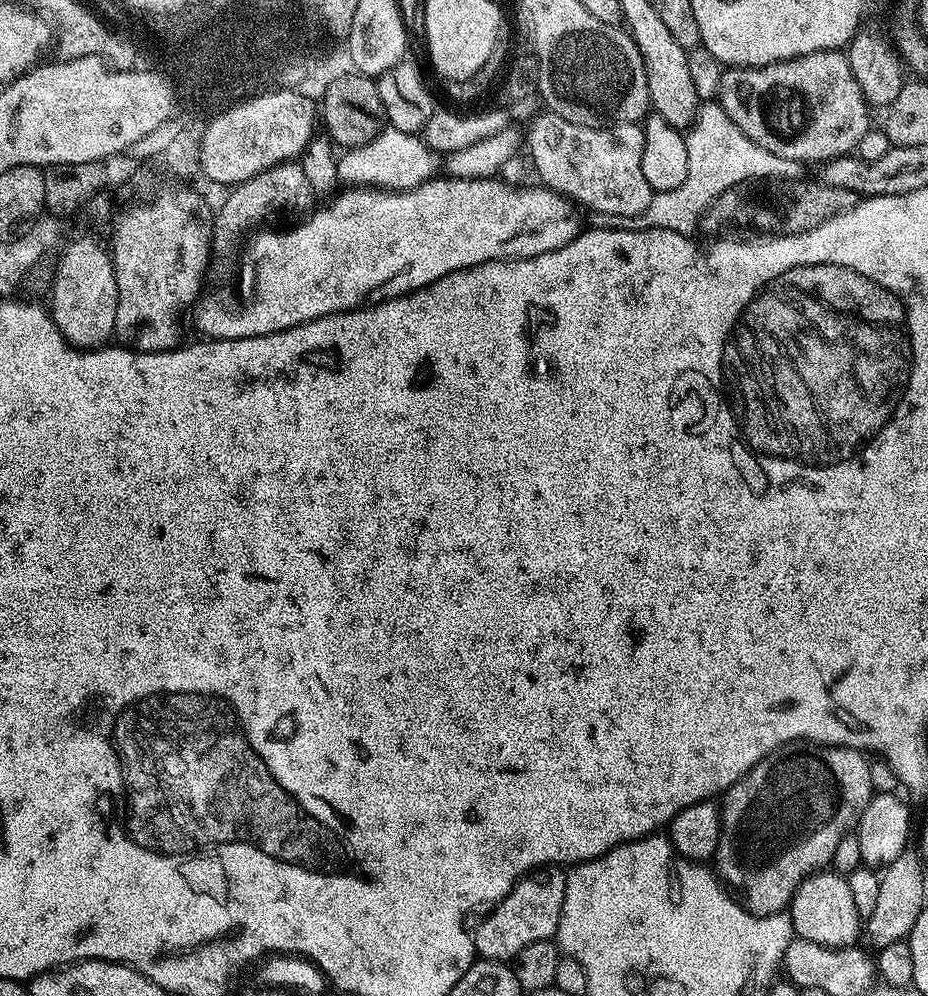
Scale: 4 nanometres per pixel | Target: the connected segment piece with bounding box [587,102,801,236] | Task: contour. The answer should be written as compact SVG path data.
M704 102L696 109L696 116L687 129L686 142L686 179L674 190L653 192L650 206L637 216L619 216L618 214L602 214L589 211L589 229L609 228L610 230L670 230L683 236L695 233L705 210L726 190L744 184L747 180L771 180L773 178L796 178L801 175L801 165L794 160L787 160L778 154L770 154L770 150L762 150L758 142L750 142L738 126L726 114L719 102Z

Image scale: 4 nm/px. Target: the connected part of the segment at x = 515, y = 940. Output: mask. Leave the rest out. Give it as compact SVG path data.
M552 866L519 880L503 900L480 925L474 928L474 952L477 957L497 962L511 962L530 942L551 940L558 930L562 902L566 898L568 872L563 867Z

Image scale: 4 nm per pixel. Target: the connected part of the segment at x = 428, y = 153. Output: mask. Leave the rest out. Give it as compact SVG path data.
M385 126L370 142L357 148L341 151L337 162L337 178L344 186L367 186L390 192L408 192L422 186L437 175L441 157L433 148L429 148L415 132L403 132L391 126Z

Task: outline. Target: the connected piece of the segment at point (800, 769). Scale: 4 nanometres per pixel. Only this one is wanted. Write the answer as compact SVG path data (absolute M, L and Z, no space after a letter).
M793 742L775 748L766 758L758 761L733 788L729 788L727 792L723 793L722 801L724 800L724 804L722 803L720 816L720 845L714 857L715 867L718 869L723 883L735 893L740 903L756 916L769 916L775 912L785 911L791 905L792 895L798 890L802 881L807 876L812 875L813 872L827 869L831 865L834 858L834 849L837 848L838 842L842 842L845 834L853 831L856 825L860 823L860 816L866 810L866 806L872 800L873 795L874 789L870 780L869 761L863 751L854 748L839 748L833 744L813 744L811 742Z

